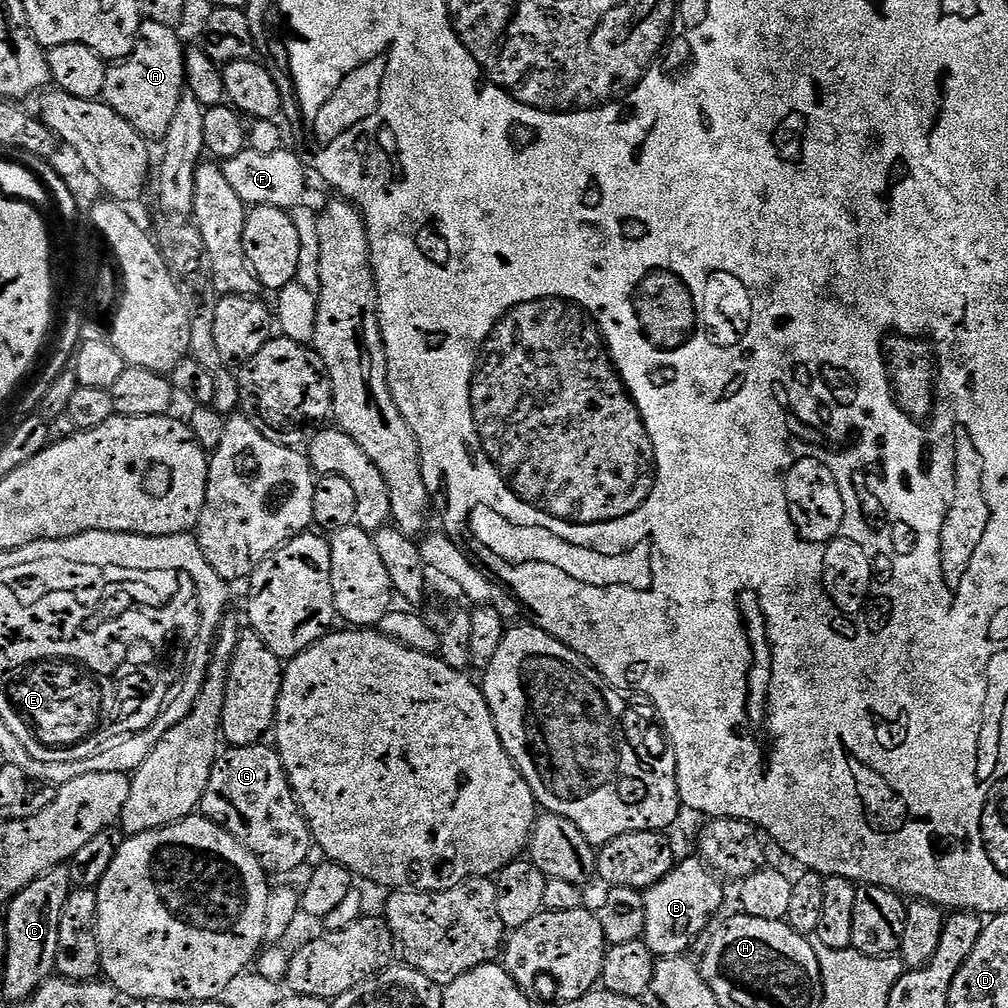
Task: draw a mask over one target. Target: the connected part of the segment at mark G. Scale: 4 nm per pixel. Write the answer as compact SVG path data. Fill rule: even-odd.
M261 742L245 748L229 747L221 751L212 767L210 782L206 782L199 811L219 828L225 828L236 840L241 840L260 859L265 873L292 872L295 868L303 869L306 865L306 854L310 854L310 846L314 843L312 831L308 829L304 811L300 809L300 803L292 792L280 753L275 747L268 745L267 748L266 745L267 743Z

